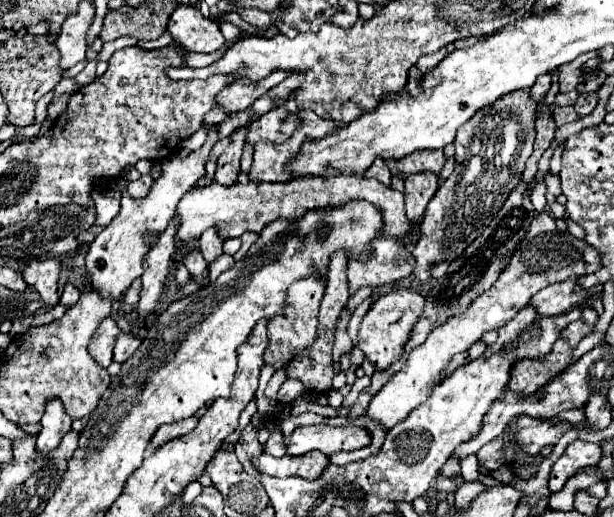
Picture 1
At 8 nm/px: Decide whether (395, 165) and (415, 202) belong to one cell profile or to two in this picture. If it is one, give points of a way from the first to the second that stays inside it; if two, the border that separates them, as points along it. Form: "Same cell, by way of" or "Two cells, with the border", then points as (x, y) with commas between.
Two cells, with the border (403, 180), (404, 177), (412, 176), (416, 173), (434, 172), (439, 174)

